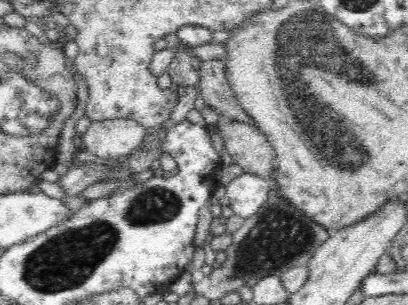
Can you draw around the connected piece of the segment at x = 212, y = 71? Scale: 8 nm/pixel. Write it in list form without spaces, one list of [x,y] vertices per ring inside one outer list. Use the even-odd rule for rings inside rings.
[[[221,60],[203,61],[199,75],[201,78],[197,86],[201,89],[200,105],[211,107],[226,120],[249,123],[257,127],[256,122],[243,111],[233,89],[227,83],[225,62]]]

